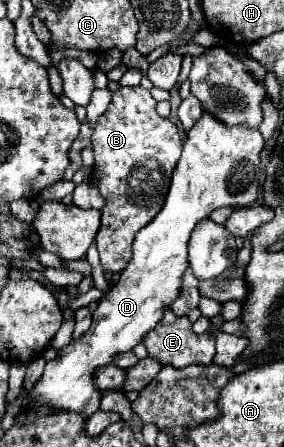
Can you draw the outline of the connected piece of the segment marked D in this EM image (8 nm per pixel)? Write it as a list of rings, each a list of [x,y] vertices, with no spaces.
[[[204,113],[200,117],[200,121],[186,135],[182,157],[180,157],[180,161],[174,169],[170,191],[168,191],[164,207],[160,209],[160,213],[146,227],[142,227],[142,231],[134,239],[132,259],[130,259],[128,267],[122,271],[118,283],[114,283],[112,289],[98,301],[98,309],[92,315],[90,329],[78,341],[72,341],[70,345],[66,345],[56,355],[54,361],[46,363],[44,375],[34,385],[34,389],[28,393],[28,403],[24,405],[24,409],[44,407],[46,413],[70,411],[70,413],[80,413],[86,419],[96,413],[96,409],[100,407],[102,391],[92,381],[94,371],[98,367],[110,365],[112,359],[118,353],[132,351],[132,347],[142,343],[144,335],[158,325],[164,311],[176,301],[176,297],[182,289],[182,275],[188,267],[188,259],[186,259],[188,241],[190,241],[190,235],[192,235],[194,227],[200,221],[208,219],[214,209],[220,209],[220,207],[240,209],[240,207],[248,207],[248,205],[254,203],[254,199],[258,195],[258,187],[260,187],[260,173],[262,173],[260,171],[260,151],[262,151],[262,147],[264,147],[264,139],[262,139],[258,129],[250,129],[250,127],[244,127],[244,125],[226,127],[224,123],[220,123],[218,119],[214,119],[208,113]]]

